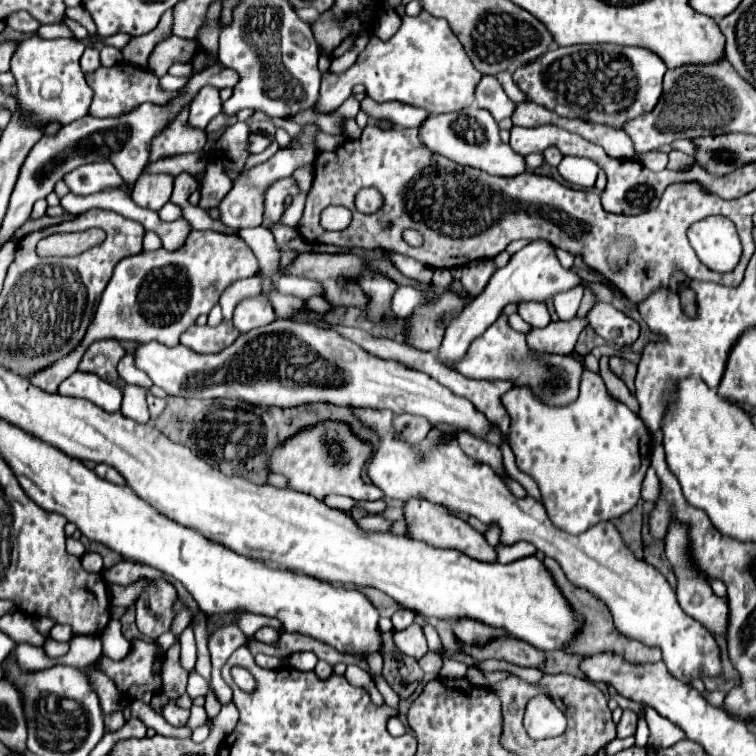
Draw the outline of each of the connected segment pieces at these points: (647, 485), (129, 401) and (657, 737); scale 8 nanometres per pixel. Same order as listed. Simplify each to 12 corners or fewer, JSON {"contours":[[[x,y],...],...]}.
{"contours":[[[654,470],[646,472],[642,498],[654,502],[660,498],[660,478]],[[138,384],[122,388],[120,412],[134,422],[148,422],[146,388]],[[644,706],[650,748],[670,746],[684,732]]]}

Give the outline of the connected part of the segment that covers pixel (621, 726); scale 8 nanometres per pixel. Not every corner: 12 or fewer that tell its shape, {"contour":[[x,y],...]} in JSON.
{"contour":[[624,710],[618,722],[618,738],[634,736],[636,712]]}

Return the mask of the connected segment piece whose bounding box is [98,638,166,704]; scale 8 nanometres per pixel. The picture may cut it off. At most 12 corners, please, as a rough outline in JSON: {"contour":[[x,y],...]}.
{"contour":[[132,640],[122,660],[98,658],[128,702],[162,690],[156,642]]}

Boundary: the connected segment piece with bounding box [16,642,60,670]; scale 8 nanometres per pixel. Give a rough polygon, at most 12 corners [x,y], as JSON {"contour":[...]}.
{"contour":[[34,644],[16,646],[22,668],[48,668],[60,660],[52,660]]}

